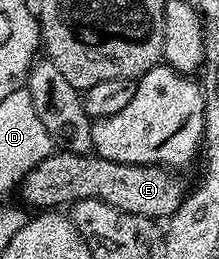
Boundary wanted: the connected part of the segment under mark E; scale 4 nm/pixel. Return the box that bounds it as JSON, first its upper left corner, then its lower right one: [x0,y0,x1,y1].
[20,152,188,220]

